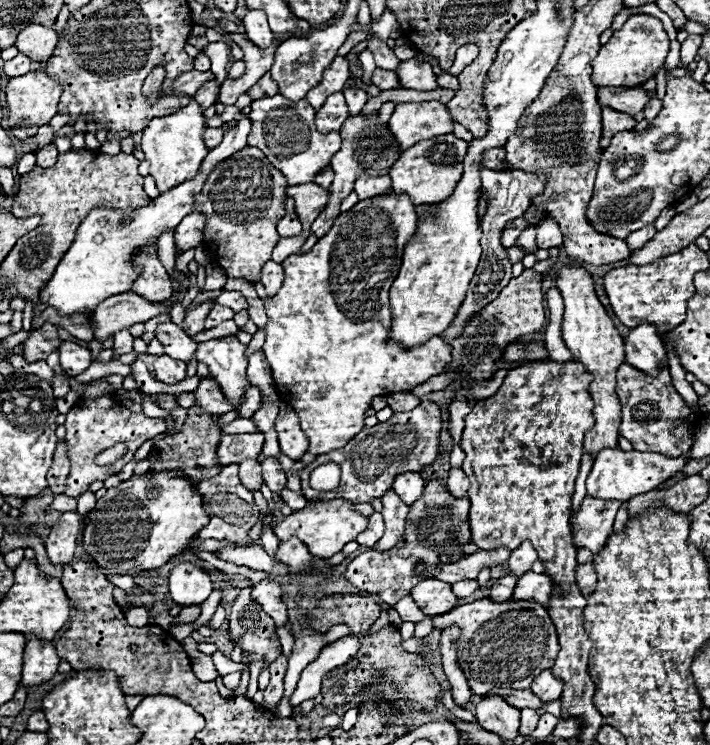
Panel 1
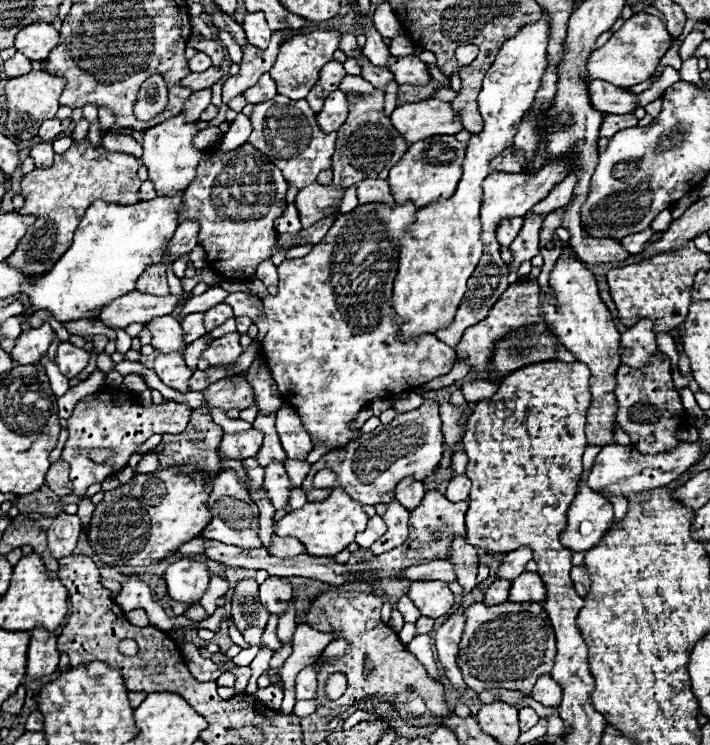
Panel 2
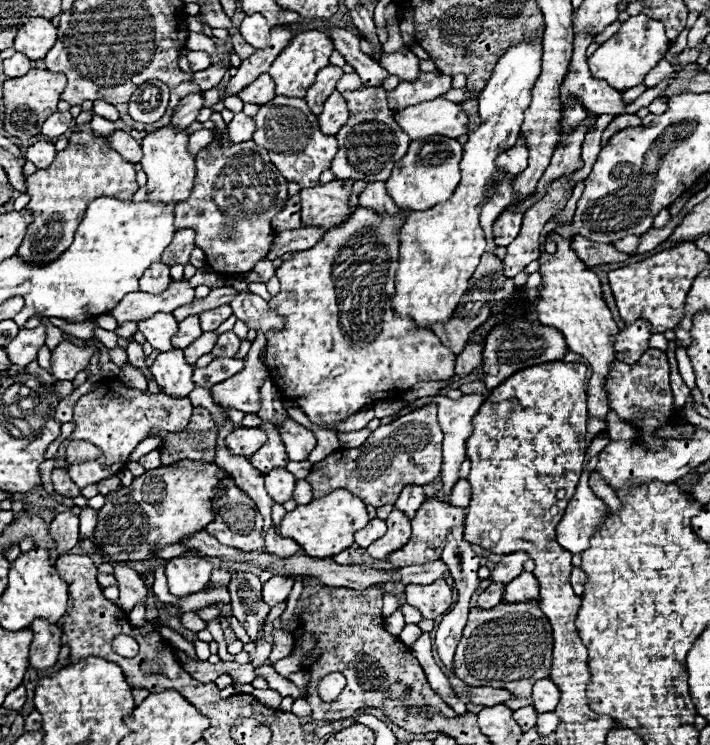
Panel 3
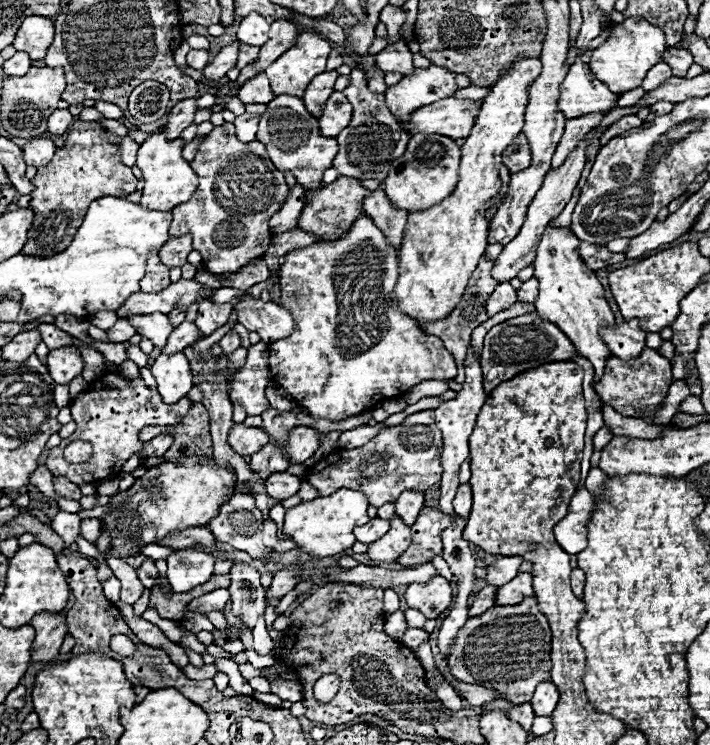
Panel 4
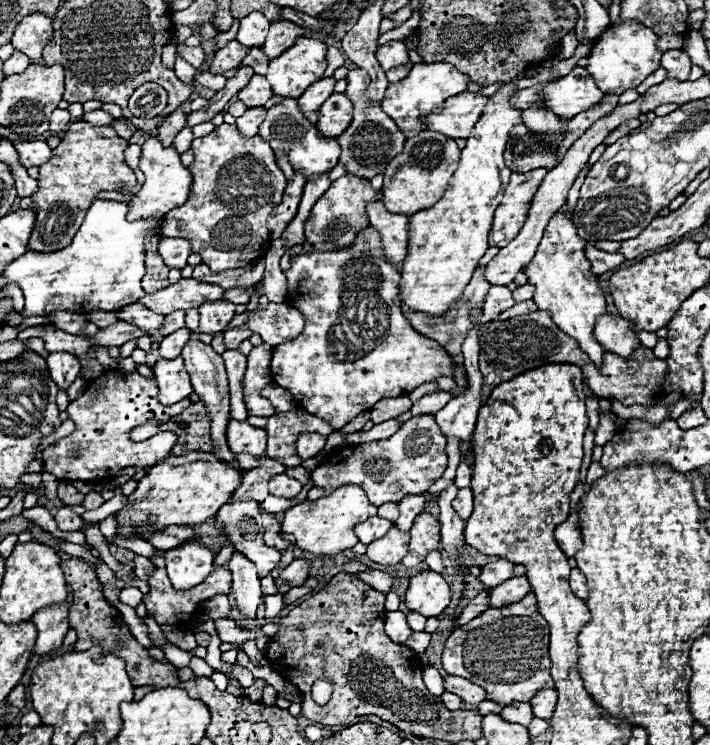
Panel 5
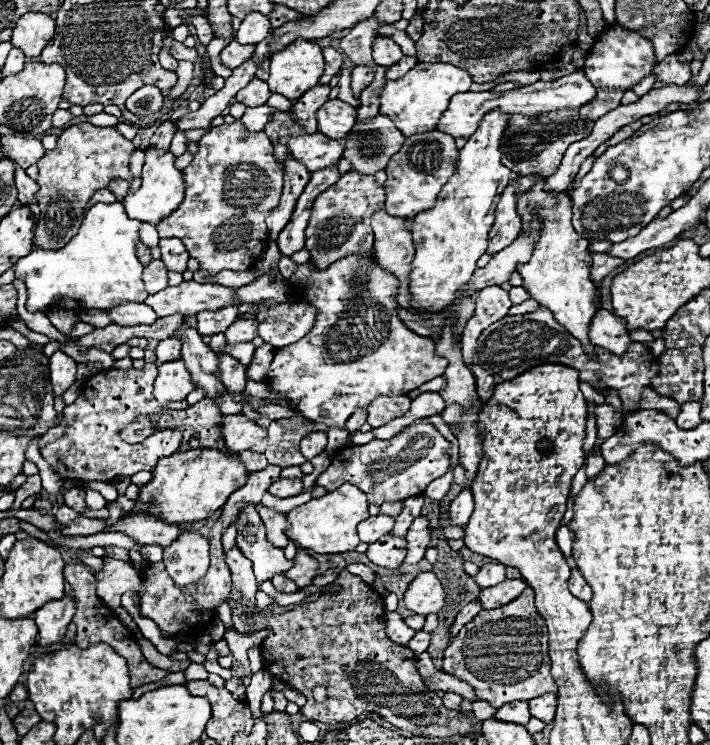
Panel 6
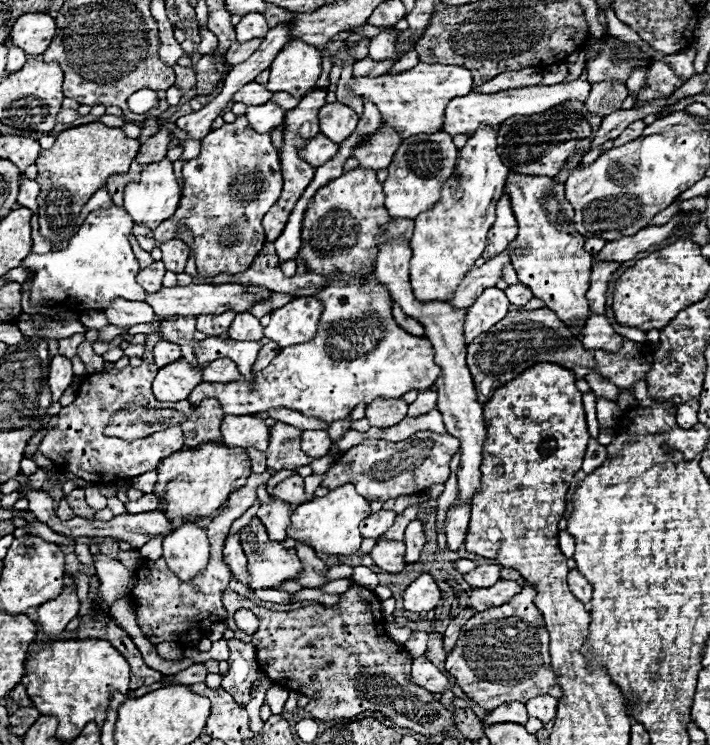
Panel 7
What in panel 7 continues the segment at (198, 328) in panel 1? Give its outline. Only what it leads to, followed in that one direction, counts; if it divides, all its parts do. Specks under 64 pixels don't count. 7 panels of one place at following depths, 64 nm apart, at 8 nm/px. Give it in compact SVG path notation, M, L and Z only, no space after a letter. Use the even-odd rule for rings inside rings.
M160 340L156 346L154 346L154 364L158 368L174 362L182 358L182 352L180 352L180 346L172 344L172 342L166 342L166 340Z

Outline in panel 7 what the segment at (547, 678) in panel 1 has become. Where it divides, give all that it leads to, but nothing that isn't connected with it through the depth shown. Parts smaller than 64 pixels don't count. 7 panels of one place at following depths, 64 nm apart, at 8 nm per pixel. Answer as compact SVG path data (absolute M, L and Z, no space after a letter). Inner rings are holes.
M538 696L538 698L532 698L530 702L526 702L528 716L534 716L544 724L554 718L556 708L558 708L558 700L552 696Z

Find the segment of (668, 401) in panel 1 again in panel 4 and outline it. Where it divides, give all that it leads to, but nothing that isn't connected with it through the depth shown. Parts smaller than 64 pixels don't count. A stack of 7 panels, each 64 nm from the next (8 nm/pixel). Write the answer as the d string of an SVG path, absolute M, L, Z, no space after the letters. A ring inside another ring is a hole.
M646 348L640 352L638 358L634 360L620 360L616 356L610 356L606 360L606 370L600 380L594 380L592 386L596 394L602 398L604 404L610 404L616 412L622 416L638 416L638 410L644 412L654 412L664 396L668 394L668 386L672 382L672 372L670 372L670 360L660 356L656 350Z

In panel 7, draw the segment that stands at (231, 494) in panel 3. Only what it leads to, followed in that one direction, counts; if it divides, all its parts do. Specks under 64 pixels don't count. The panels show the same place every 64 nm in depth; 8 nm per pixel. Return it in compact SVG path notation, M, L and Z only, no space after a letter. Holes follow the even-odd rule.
M258 518L242 528L242 548L248 558L250 588L264 590L276 588L282 582L296 580L302 572L302 564L296 554L290 554L286 546L268 538L266 528Z

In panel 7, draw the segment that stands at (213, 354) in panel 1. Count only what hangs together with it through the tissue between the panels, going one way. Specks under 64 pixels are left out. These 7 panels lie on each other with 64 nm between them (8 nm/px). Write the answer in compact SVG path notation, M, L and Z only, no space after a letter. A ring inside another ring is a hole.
M236 314L230 330L228 330L232 340L260 340L262 338L262 326L258 318L252 314Z

